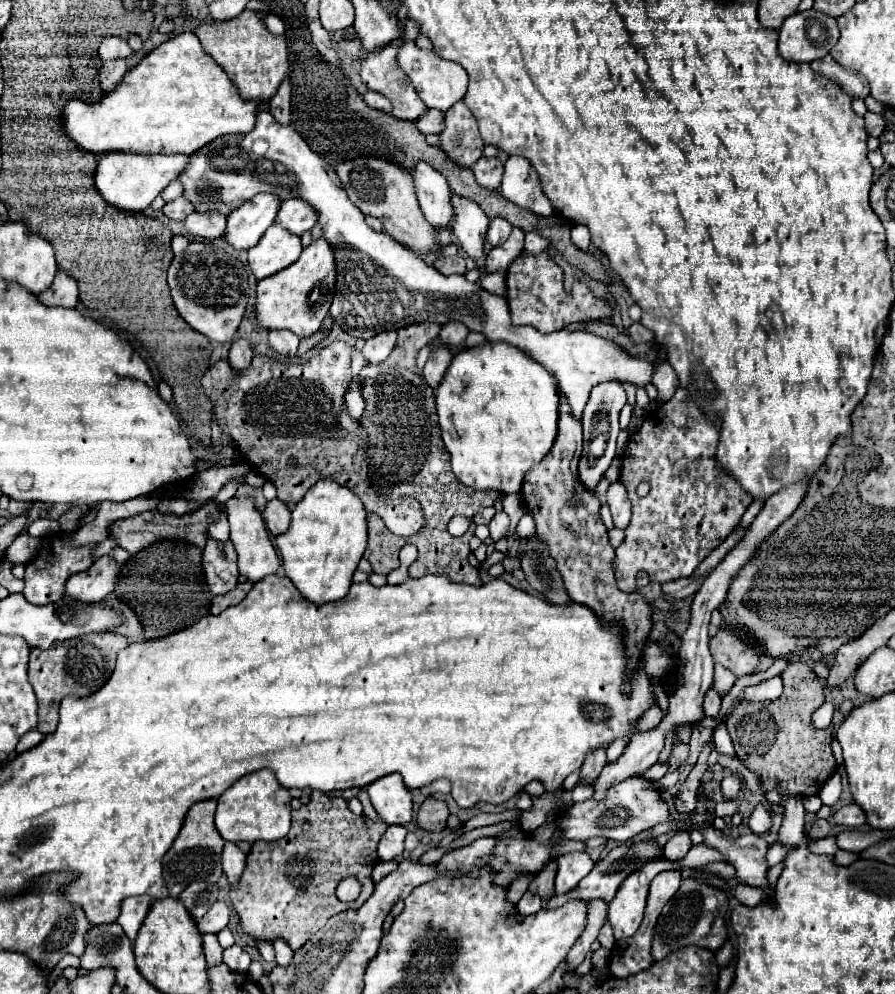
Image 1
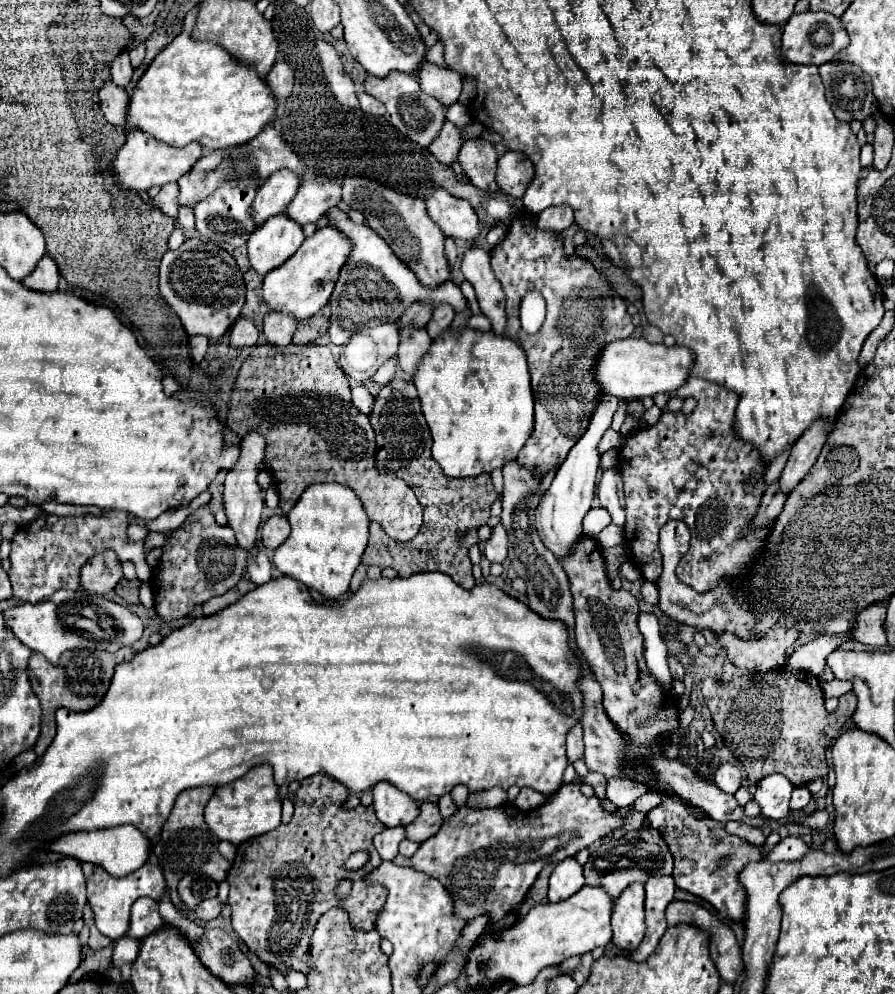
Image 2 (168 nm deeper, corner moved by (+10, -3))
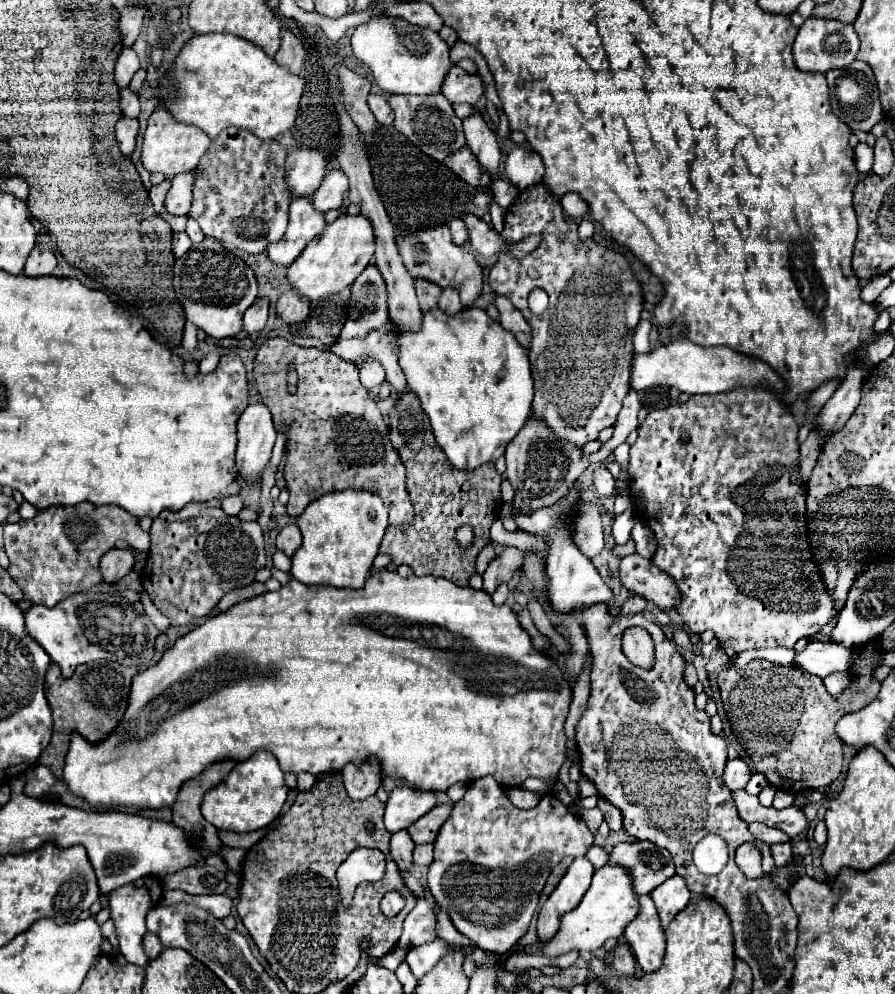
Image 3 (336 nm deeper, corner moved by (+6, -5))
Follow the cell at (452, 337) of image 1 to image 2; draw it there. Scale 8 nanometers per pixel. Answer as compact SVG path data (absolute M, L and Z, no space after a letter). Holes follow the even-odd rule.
M446 303L438 305L438 307L434 309L434 313L432 313L432 319L430 319L428 325L426 325L430 337L434 339L436 335L440 335L440 333L452 323L452 319L454 319L454 309L452 309L450 305L446 305Z

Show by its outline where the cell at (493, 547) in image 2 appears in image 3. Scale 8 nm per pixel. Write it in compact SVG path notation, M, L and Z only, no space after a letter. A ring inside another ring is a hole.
M506 547L484 571L484 591L494 593L500 583L508 583L516 569L522 565L524 553L516 547Z

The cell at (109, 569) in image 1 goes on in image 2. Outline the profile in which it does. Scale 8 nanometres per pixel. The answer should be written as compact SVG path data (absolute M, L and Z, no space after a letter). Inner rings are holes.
M102 551L82 567L82 589L92 595L108 595L122 579L122 561L114 551Z

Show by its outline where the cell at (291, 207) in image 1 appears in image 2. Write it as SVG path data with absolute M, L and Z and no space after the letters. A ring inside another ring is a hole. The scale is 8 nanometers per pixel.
M306 177L300 185L296 197L286 209L286 215L296 219L296 223L316 223L324 211L336 207L342 199L342 183L328 177Z

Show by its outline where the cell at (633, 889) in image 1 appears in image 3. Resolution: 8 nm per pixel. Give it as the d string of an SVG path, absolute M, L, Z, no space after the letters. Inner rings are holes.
M648 895L638 897L640 913L626 925L624 939L630 945L638 965L650 973L662 965L664 957L664 931L654 907L654 901Z

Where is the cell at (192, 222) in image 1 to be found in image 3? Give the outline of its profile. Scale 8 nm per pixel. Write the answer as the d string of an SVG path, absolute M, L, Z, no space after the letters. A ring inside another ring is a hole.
M226 129L224 133L220 133L220 137L212 141L208 153L204 153L198 165L190 217L198 221L206 237L234 245L248 253L262 253L268 243L278 241L284 235L288 225L288 205L292 197L284 181L284 159L286 159L286 151L280 143L262 141L248 131Z

